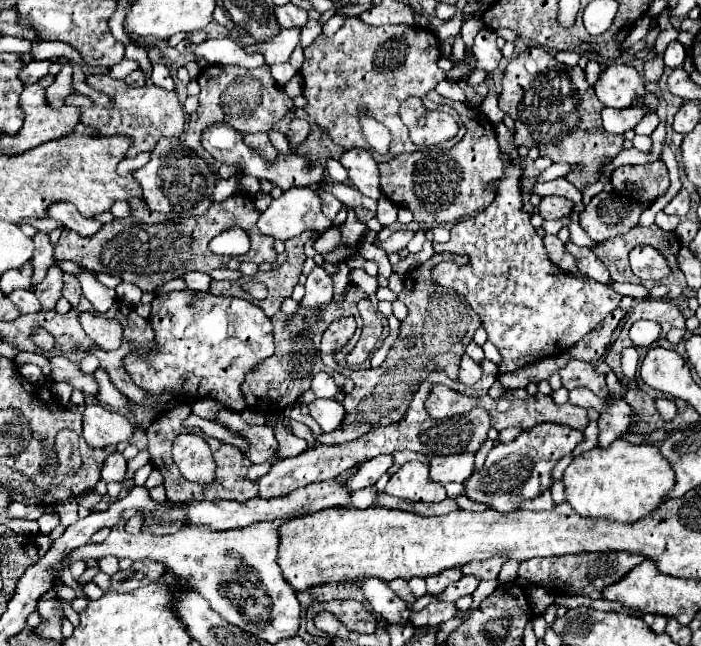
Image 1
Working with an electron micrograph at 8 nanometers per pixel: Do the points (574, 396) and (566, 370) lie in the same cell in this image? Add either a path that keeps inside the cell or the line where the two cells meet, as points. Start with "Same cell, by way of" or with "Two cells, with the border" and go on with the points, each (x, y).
Two cells, with the border (569, 390), (576, 389), (579, 387), (587, 387), (587, 389), (590, 389), (595, 395), (597, 395), (597, 397), (600, 397), (601, 399), (609, 399)

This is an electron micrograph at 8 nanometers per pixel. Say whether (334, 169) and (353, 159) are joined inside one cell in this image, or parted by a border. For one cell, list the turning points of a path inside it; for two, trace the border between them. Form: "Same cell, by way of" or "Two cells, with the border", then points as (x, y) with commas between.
Two cells, with the border (339, 161), (341, 162), (341, 165), (345, 167), (347, 173), (349, 174), (348, 183)

